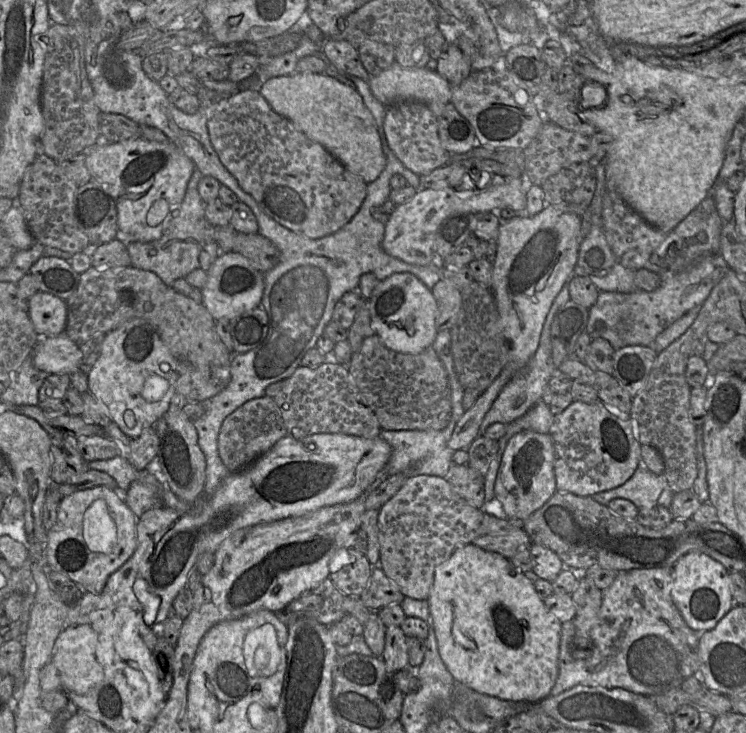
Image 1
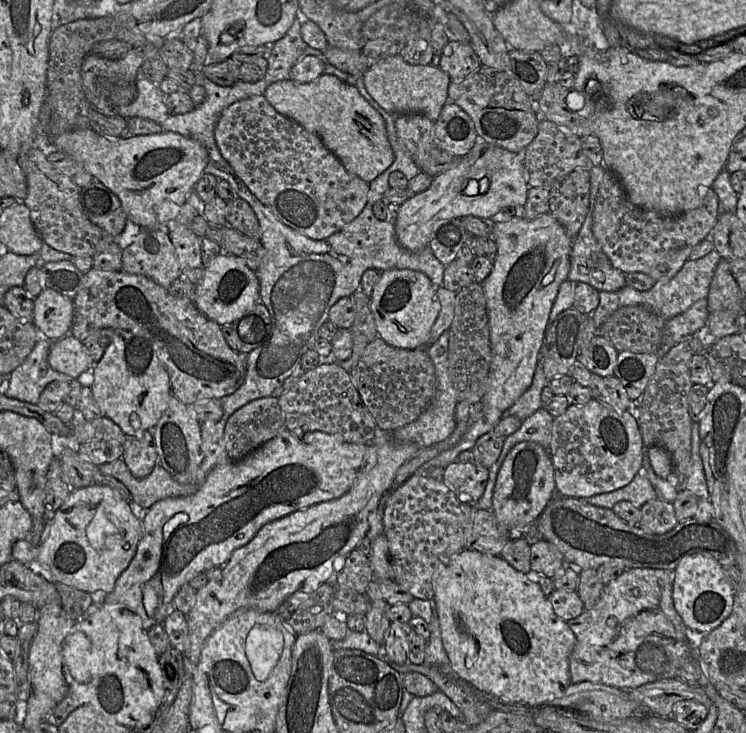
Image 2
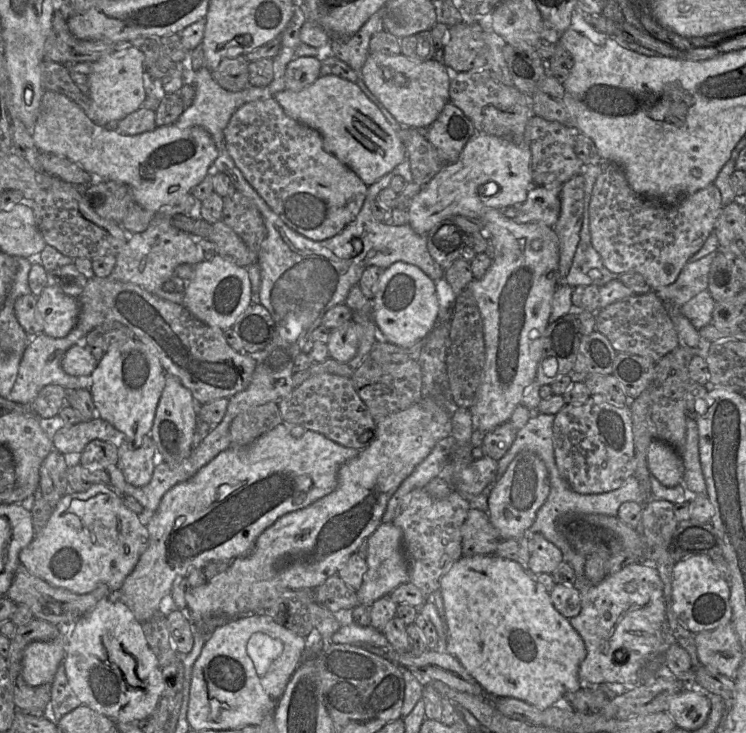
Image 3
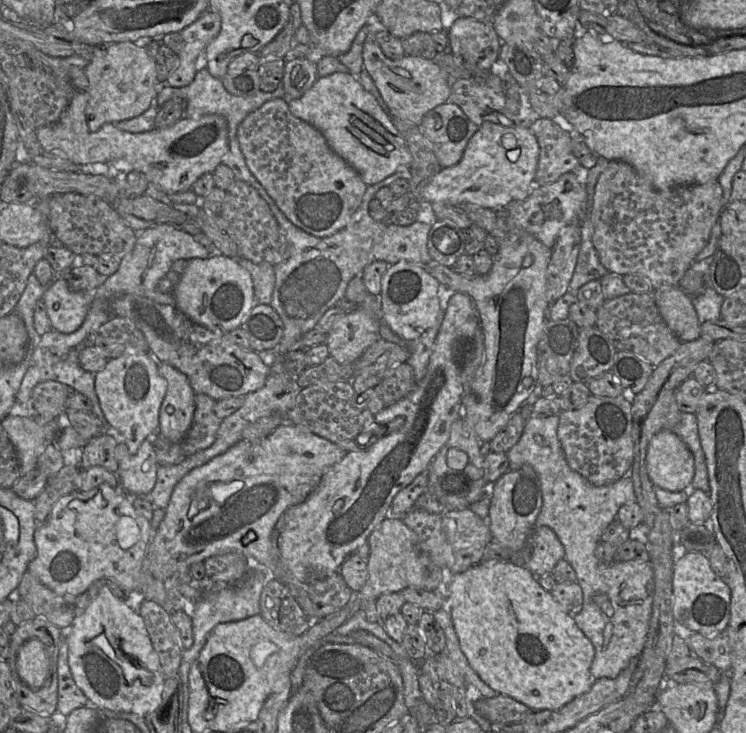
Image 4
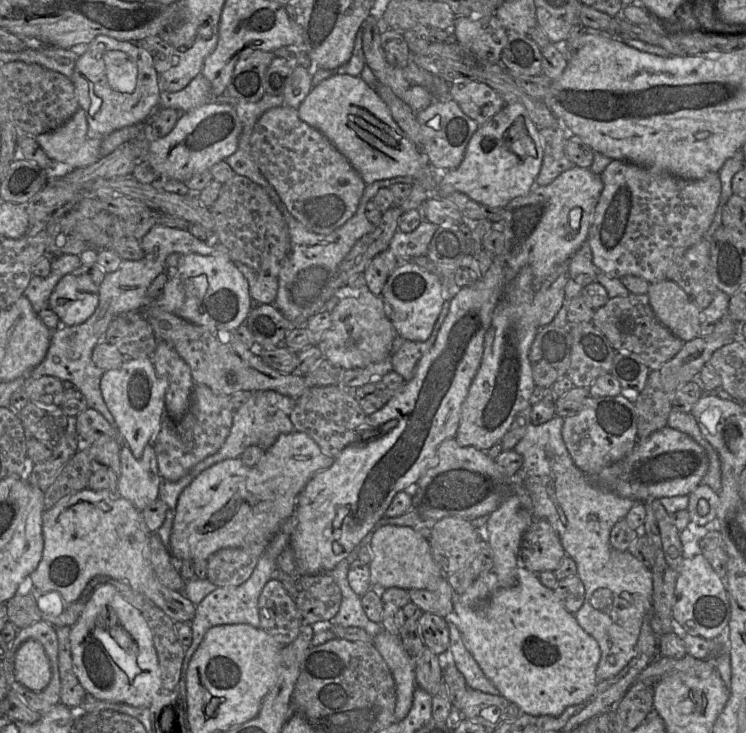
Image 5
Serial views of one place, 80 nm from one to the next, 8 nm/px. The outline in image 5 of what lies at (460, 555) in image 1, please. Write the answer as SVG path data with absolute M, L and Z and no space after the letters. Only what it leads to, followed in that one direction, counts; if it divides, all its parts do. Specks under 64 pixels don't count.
M518 565L515 570L516 584L511 587L499 587L497 577L493 571L482 574L463 594L455 595L454 611L458 616L457 628L460 631L465 646L473 655L474 659L486 675L495 685L499 695L515 703L523 714L533 716L559 716L569 706L577 705L586 701L594 692L598 683L596 668L601 658L601 650L598 642L578 624L575 615L569 612L560 600L555 596L554 591L545 587L538 578L538 575L528 571L524 566Z

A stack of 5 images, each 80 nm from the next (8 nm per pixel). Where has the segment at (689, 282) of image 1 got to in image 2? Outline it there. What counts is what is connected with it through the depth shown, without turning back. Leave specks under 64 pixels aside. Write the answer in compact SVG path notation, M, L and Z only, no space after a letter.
M716 248L697 260L688 259L675 276L656 281L648 291L639 291L628 285L613 292L599 291L599 305L591 314L596 328L599 329L611 314L624 306L643 305L665 321L685 312L696 301L708 297L714 272L720 259L721 255Z

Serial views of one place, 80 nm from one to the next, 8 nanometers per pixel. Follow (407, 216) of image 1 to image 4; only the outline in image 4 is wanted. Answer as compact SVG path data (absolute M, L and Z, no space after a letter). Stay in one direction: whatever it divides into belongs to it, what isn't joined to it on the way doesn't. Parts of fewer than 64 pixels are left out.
M484 122L468 141L461 160L454 166L442 168L422 190L419 201L432 205L450 204L458 206L471 203L483 208L504 207L511 202L524 201L534 186L539 158L539 144L529 128L503 126L494 122Z

